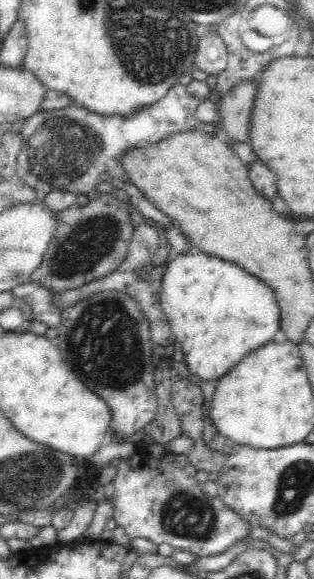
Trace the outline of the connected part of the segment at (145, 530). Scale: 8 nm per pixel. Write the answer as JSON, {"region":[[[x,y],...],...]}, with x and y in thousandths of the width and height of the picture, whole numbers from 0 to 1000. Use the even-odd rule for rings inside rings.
{"region":[[[525,781],[516,789],[468,791],[430,782],[382,793],[369,822],[360,829],[366,850],[354,865],[363,874],[366,898],[379,910],[398,914],[414,931],[455,929],[506,941],[538,938],[554,948],[608,952],[621,960],[697,959],[729,948],[752,934],[780,931],[793,924],[799,907],[748,883],[717,874],[697,858],[666,860],[621,826],[621,810],[589,784]]]}

